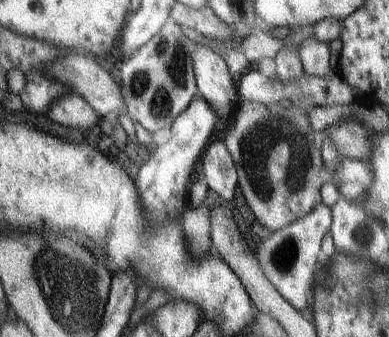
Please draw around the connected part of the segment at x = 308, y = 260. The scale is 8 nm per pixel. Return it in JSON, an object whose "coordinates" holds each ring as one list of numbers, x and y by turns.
{"coordinates":[[321,204,298,222,272,233,258,245,258,249,255,245,254,253,264,276,285,301,306,315,310,314,315,273,323,260,321,242,331,229,331,222,330,208]]}

